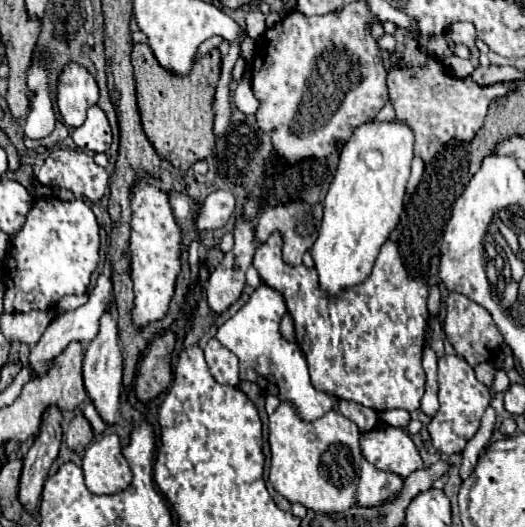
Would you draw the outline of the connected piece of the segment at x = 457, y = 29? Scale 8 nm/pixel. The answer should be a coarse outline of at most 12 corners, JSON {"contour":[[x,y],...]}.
{"contour":[[454,22],[450,38],[456,44],[469,46],[474,58],[476,47],[476,28],[472,22]]}

